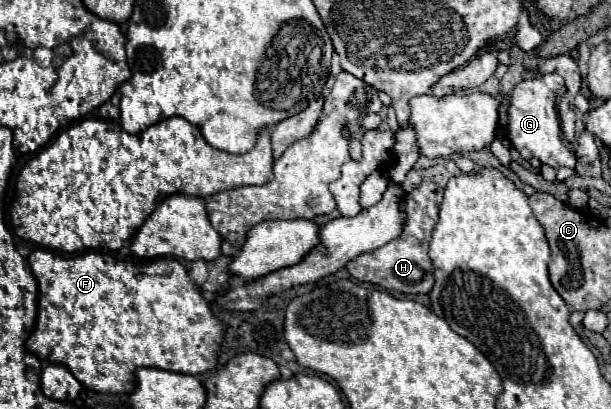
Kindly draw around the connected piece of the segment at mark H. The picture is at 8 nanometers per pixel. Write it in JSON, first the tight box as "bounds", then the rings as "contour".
{"bounds":[347,181,443,295],"contour":[[[423,181],[405,199],[403,211],[407,217],[405,217],[401,235],[387,245],[383,245],[375,251],[363,253],[357,259],[349,261],[347,271],[359,281],[373,283],[387,291],[399,291],[405,295],[429,293],[429,289],[433,289],[433,261],[429,259],[427,249],[429,249],[429,241],[431,241],[433,225],[437,221],[441,201],[443,201],[443,187],[439,187],[437,183],[431,183],[431,181]]]}

